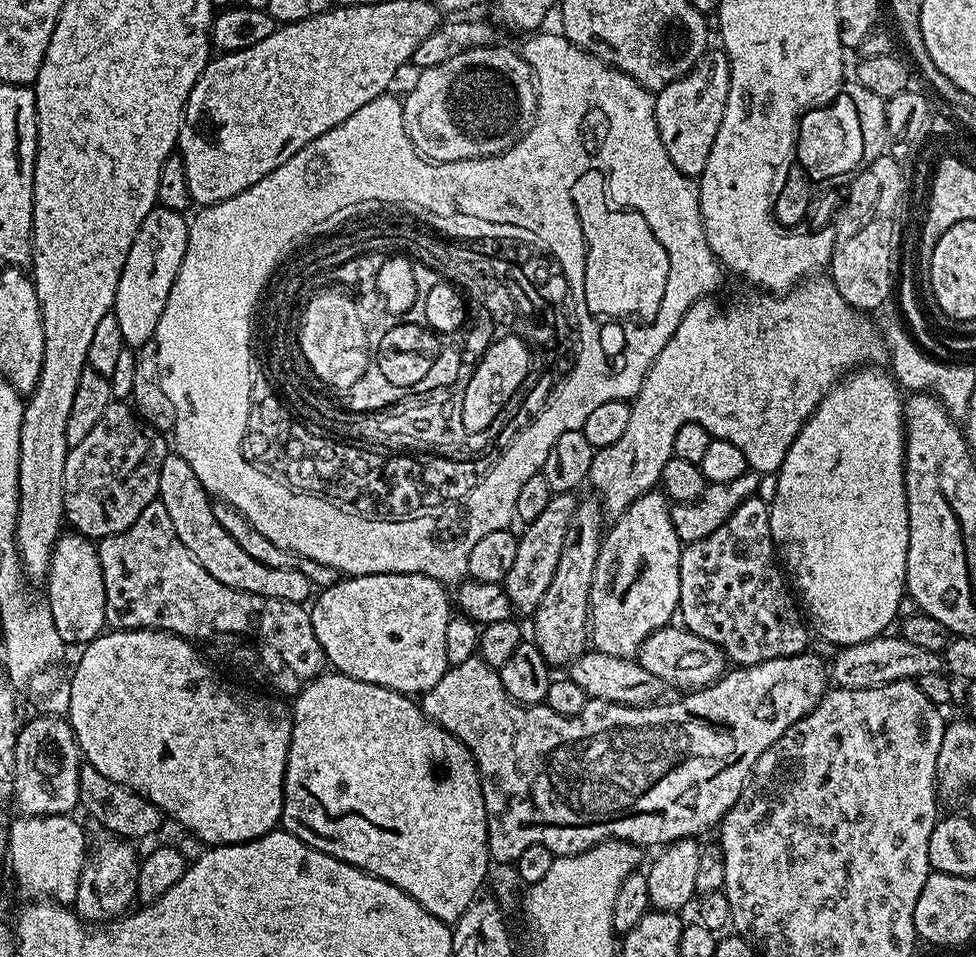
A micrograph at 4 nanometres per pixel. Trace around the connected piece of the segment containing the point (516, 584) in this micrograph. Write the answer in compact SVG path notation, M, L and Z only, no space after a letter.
M558 492L552 501L521 531L518 536L518 555L514 558L514 566L510 566L510 574L502 581L504 592L508 596L513 609L521 612L525 618L536 611L538 602L542 602L542 594L550 587L554 572L558 570L558 562L562 558L562 546L566 542L566 530L570 530L570 522L576 513L578 500L573 493Z

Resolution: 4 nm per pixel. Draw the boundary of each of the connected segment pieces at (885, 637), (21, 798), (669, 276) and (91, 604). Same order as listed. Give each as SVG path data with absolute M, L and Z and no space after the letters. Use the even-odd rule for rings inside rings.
M881 634L872 640L845 644L830 664L830 680L837 688L850 690L866 690L880 688L883 684L898 682L919 676L939 673L942 668L941 653L922 650L922 646L914 646L914 642L906 642L898 634Z
M36 714L28 725L16 734L16 790L14 801L26 816L67 816L77 811L80 803L80 747L76 745L76 735L71 724L63 716Z
M576 196L576 228L581 234L581 291L583 302L588 302L592 310L600 312L634 312L640 308L642 316L652 316L658 306L664 306L669 287L675 282L675 274L670 269L670 254L648 230L646 222L636 216L628 218L628 236L624 236L624 218L604 218L600 208L584 208L584 196Z
M65 531L56 540L48 567L46 603L65 645L83 646L105 631L106 582L102 582L102 566L97 545L77 531Z

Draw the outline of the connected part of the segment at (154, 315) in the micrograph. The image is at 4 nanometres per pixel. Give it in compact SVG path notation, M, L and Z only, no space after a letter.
M157 206L150 210L150 214L146 214L146 218L142 218L138 234L134 234L134 246L130 246L130 254L126 254L126 266L122 266L122 278L118 278L114 305L118 326L122 326L122 338L125 345L133 350L141 350L140 348L146 347L147 344L149 347L155 341L158 318L162 318L162 310L166 310L166 298L170 298L170 286L174 286L174 278L178 278L182 258L186 258L188 226L189 221L184 212Z

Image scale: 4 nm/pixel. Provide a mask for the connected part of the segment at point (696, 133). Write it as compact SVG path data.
M720 50L705 52L704 57L685 76L670 82L670 86L655 93L658 134L662 138L662 146L666 146L666 154L670 154L670 162L674 162L674 166L678 166L682 174L698 178L702 170L706 170L710 146L714 146L714 138L718 138L718 126L722 126L722 118L726 114L726 98L729 94L730 66L728 57Z

